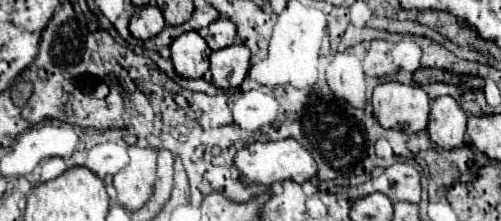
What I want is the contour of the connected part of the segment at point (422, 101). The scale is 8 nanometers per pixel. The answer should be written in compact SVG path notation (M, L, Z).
M383 82L373 90L373 116L383 128L395 128L407 134L421 132L427 128L429 118L429 96L417 84L401 84L401 82Z

